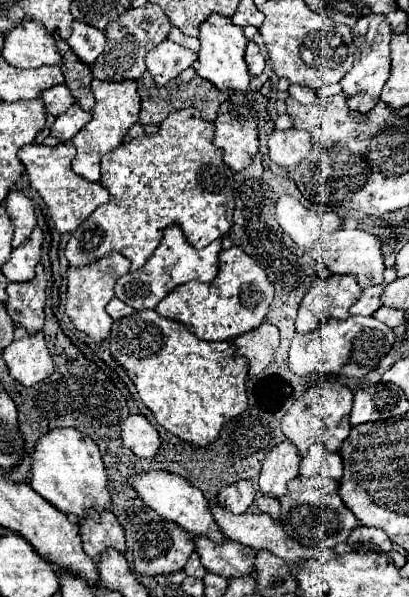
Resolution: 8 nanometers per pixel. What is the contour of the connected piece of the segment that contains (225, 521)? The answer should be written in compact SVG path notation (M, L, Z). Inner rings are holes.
M213 503L211 505L211 511L215 515L215 521L219 523L221 531L233 539L233 541L239 541L255 551L261 551L261 549L269 549L271 553L275 553L277 557L285 559L287 563L301 563L301 561L307 561L307 559L321 559L321 557L335 557L333 549L327 549L327 547L317 547L317 549L309 549L309 547L299 547L299 543L295 539L291 539L289 535L285 535L281 523L269 515L263 515L263 513L257 513L257 515L251 515L251 513L245 513L245 515L233 515L231 511L225 511L219 503ZM301 549L301 553L299 553Z

